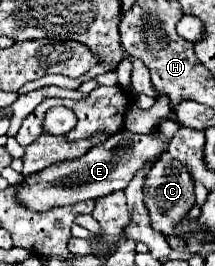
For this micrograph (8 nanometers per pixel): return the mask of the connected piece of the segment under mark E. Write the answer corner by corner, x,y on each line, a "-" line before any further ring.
163,119
159,123
159,131
151,131
147,135
137,135
127,129
121,129
119,133
109,137
103,145
89,149
83,157
51,165
49,169
35,173
35,177
25,179
23,189
19,191
21,197
19,201
31,211
47,211
51,207
73,205
85,199
99,199
113,191
125,189
125,185
129,185
133,175
145,167
147,159
153,159
157,153
167,149
167,143
177,129
179,125
169,119

